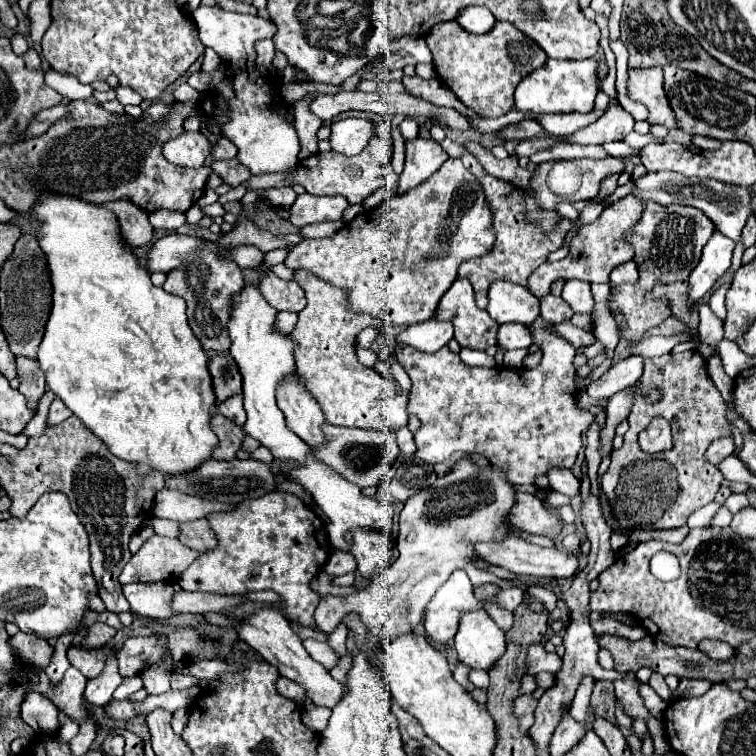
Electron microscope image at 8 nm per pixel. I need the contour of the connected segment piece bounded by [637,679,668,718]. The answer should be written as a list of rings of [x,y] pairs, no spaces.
[[[637,679],[639,688],[639,694],[644,700],[645,707],[652,713],[656,718],[663,717],[664,710],[666,710],[668,704],[664,702],[648,683],[642,683]]]

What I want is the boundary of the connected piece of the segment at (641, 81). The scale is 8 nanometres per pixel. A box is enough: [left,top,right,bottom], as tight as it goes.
[628,68,676,128]

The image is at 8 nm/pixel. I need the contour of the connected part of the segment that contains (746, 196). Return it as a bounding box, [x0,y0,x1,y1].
[634,172,754,242]

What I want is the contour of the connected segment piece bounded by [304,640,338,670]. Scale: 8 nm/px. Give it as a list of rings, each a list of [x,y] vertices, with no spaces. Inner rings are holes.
[[[304,640],[304,648],[308,650],[308,654],[310,654],[316,662],[324,664],[328,670],[332,670],[332,668],[336,666],[336,662],[338,662],[336,652],[334,652],[326,642],[318,642],[318,640]]]

